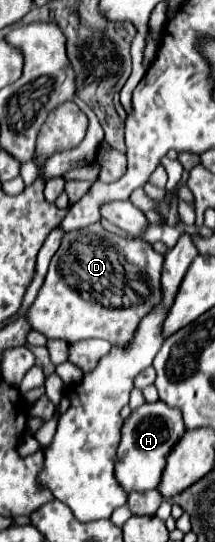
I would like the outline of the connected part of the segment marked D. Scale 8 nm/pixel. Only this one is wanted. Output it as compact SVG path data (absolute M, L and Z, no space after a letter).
M93 223L79 231L69 231L61 239L61 247L51 259L49 273L35 303L27 313L27 323L33 331L43 333L49 339L63 339L67 343L81 339L107 339L111 345L125 345L133 337L141 317L161 301L161 267L163 255L155 253L151 243L133 237L119 237Z

